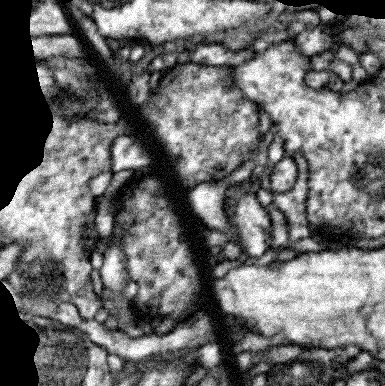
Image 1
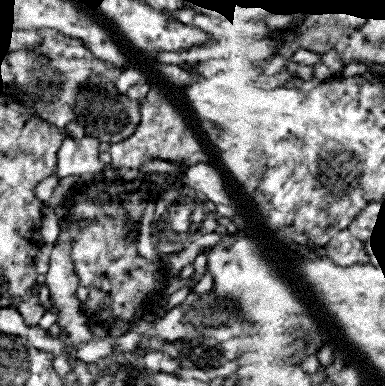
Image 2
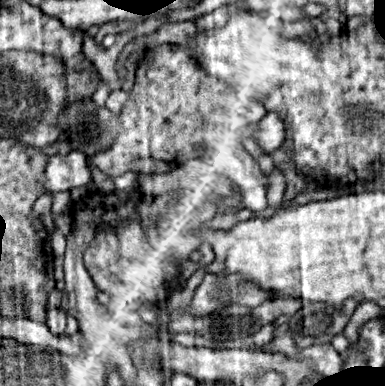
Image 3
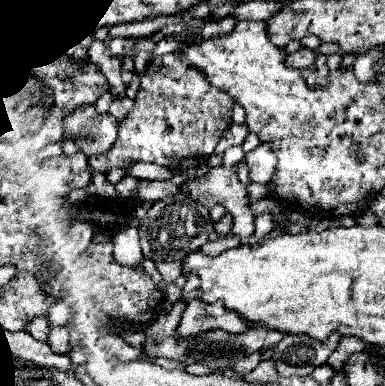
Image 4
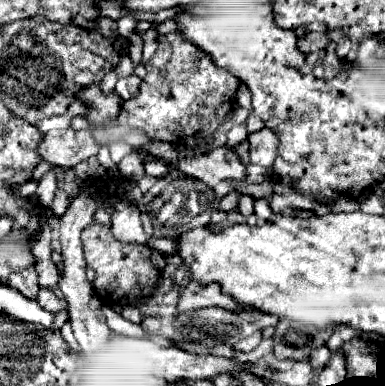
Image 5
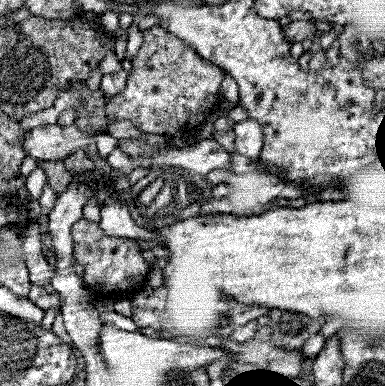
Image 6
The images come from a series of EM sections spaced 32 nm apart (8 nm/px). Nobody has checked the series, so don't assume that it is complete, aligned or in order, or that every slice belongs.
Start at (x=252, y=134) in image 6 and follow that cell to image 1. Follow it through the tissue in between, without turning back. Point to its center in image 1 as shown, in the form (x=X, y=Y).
(x=284, y=175)

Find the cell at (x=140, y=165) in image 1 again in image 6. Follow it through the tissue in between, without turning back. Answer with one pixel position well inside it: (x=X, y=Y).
(x=45, y=143)

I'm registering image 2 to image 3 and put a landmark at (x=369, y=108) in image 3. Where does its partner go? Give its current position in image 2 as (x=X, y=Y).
(x=349, y=160)

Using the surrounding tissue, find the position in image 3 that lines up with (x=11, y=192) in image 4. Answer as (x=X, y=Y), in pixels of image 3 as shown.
(x=1, y=178)

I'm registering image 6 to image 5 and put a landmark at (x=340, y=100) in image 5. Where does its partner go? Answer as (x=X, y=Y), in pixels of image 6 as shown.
(x=326, y=88)

